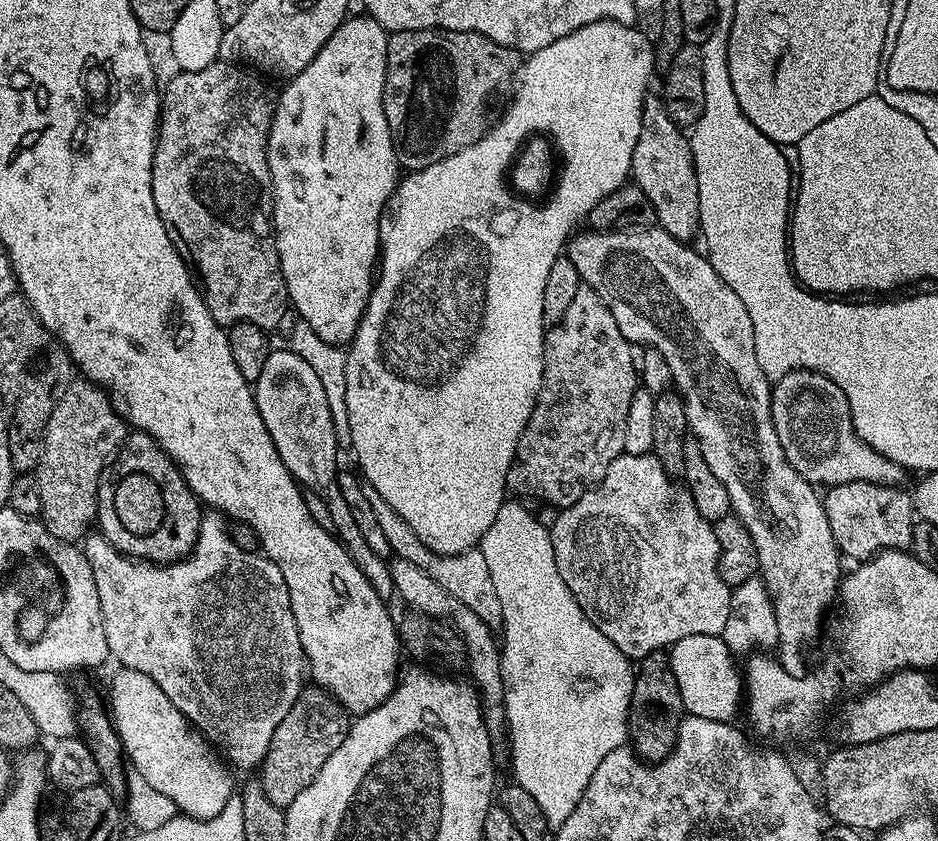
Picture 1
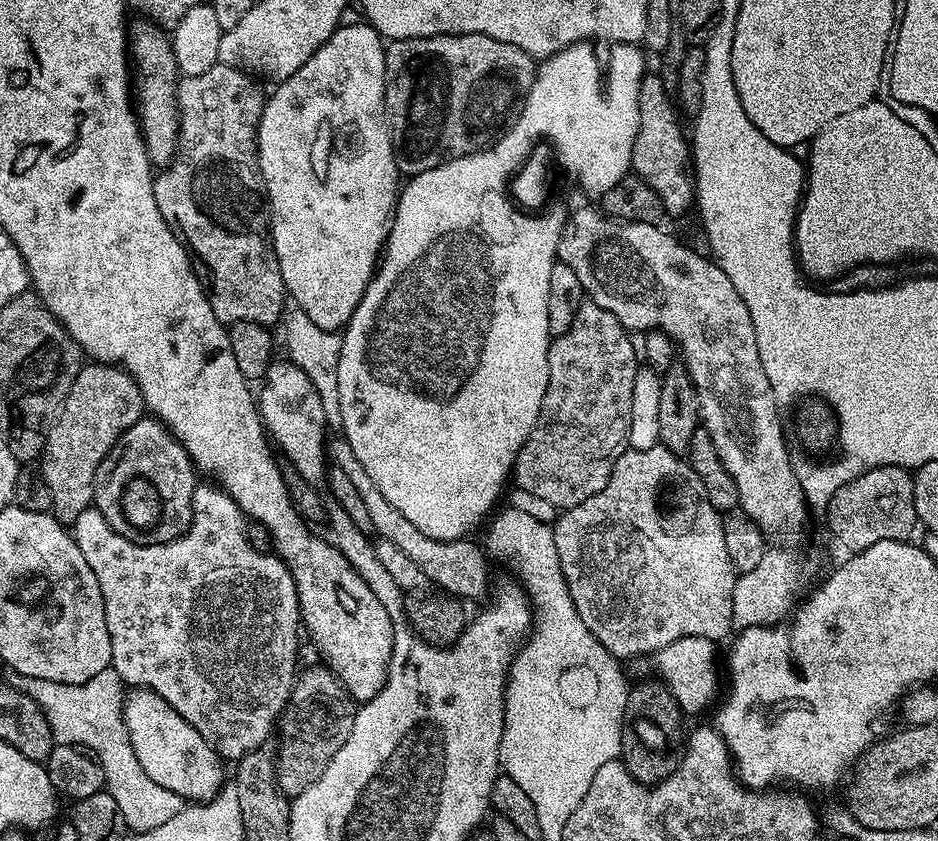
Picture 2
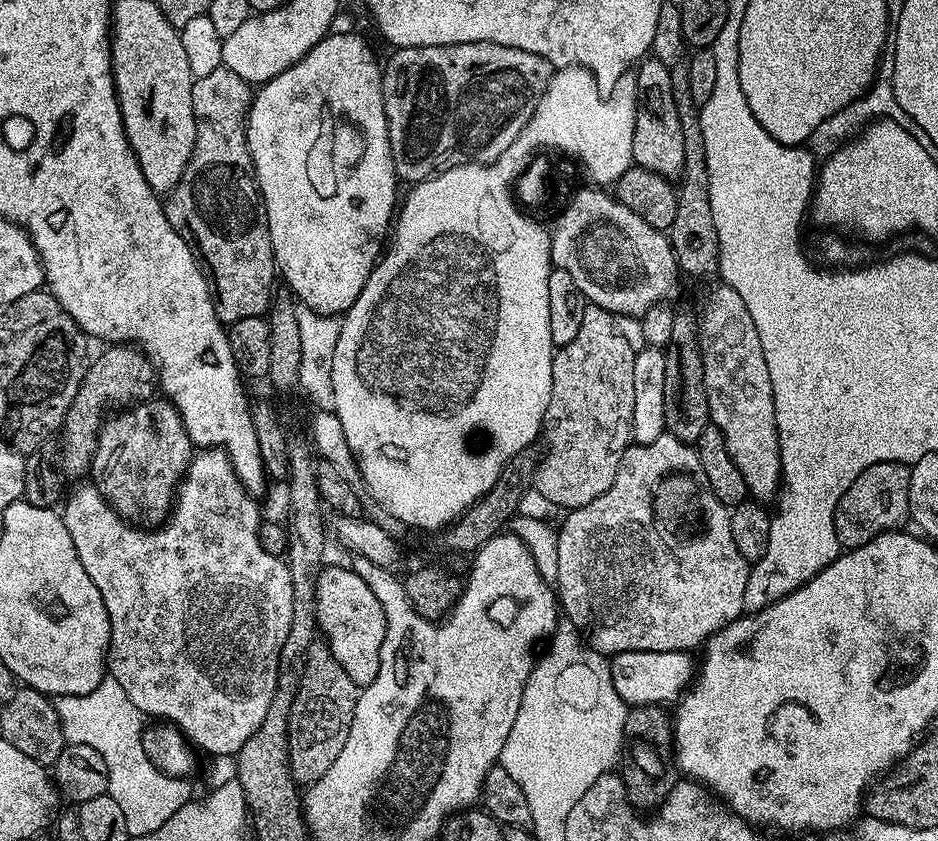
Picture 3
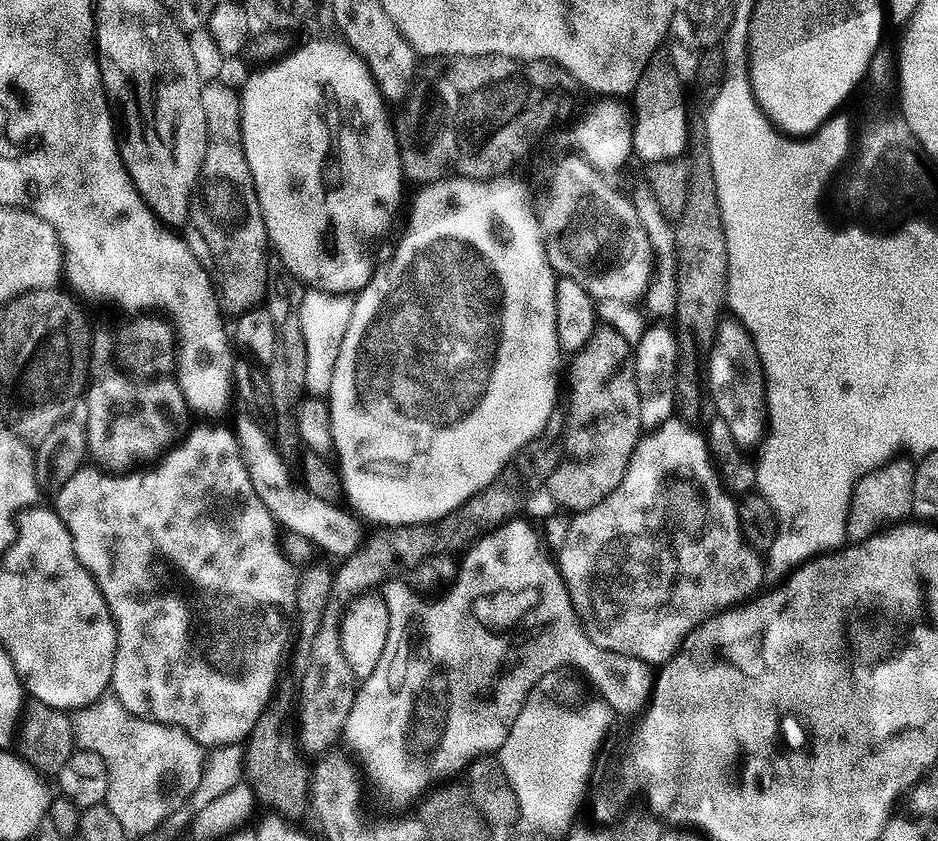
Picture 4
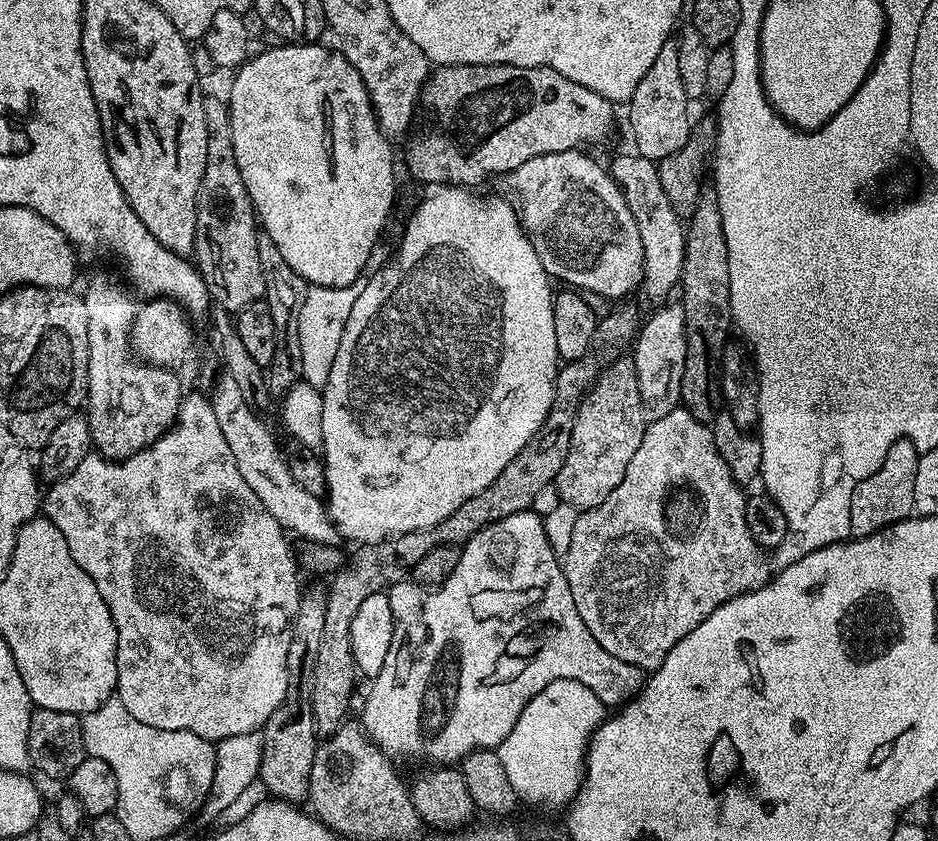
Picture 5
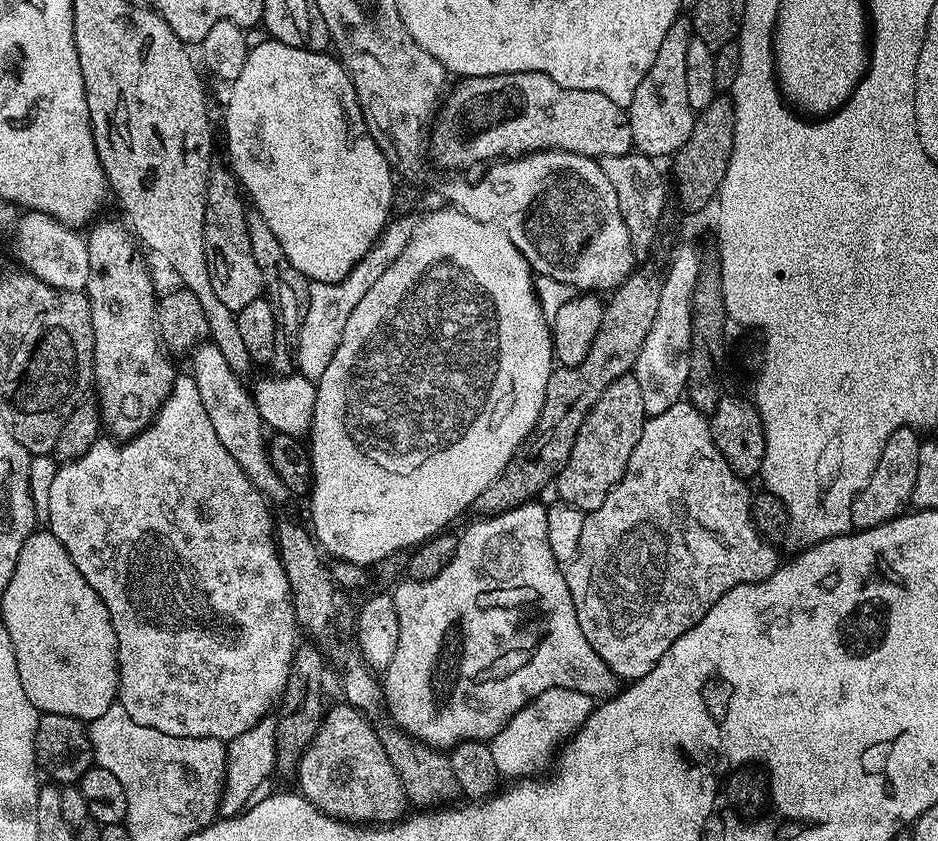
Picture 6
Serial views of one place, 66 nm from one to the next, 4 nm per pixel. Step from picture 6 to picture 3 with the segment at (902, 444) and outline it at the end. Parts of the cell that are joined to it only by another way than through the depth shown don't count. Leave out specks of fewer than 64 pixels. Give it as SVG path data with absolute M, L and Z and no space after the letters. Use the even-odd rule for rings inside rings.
M878 462L854 482L840 496L840 501L834 514L834 526L845 549L851 550L878 538L883 532L895 532L903 529L909 523L908 495L910 494L909 465L898 462Z

